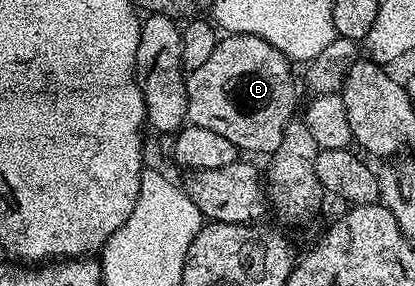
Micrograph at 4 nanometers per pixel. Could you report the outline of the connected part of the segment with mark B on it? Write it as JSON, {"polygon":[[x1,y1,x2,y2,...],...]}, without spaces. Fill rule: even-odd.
{"polygon":[[226,34,224,37,218,38,215,49,211,52,211,57,208,58,203,65,199,65,199,69,188,72,185,88,187,89,187,113,189,114,188,122,195,127,202,127,203,129,211,129,217,131,223,137,227,137,235,146,238,152,245,153,245,151,254,151,257,155,268,157,272,155,275,149,279,149,279,141,283,141,283,133,287,129,289,123,294,122,295,115,293,110,297,107,297,83,293,80,294,64,287,58,279,49,275,49,275,45,271,45,267,41,263,41,263,37,258,35,230,35]]}

